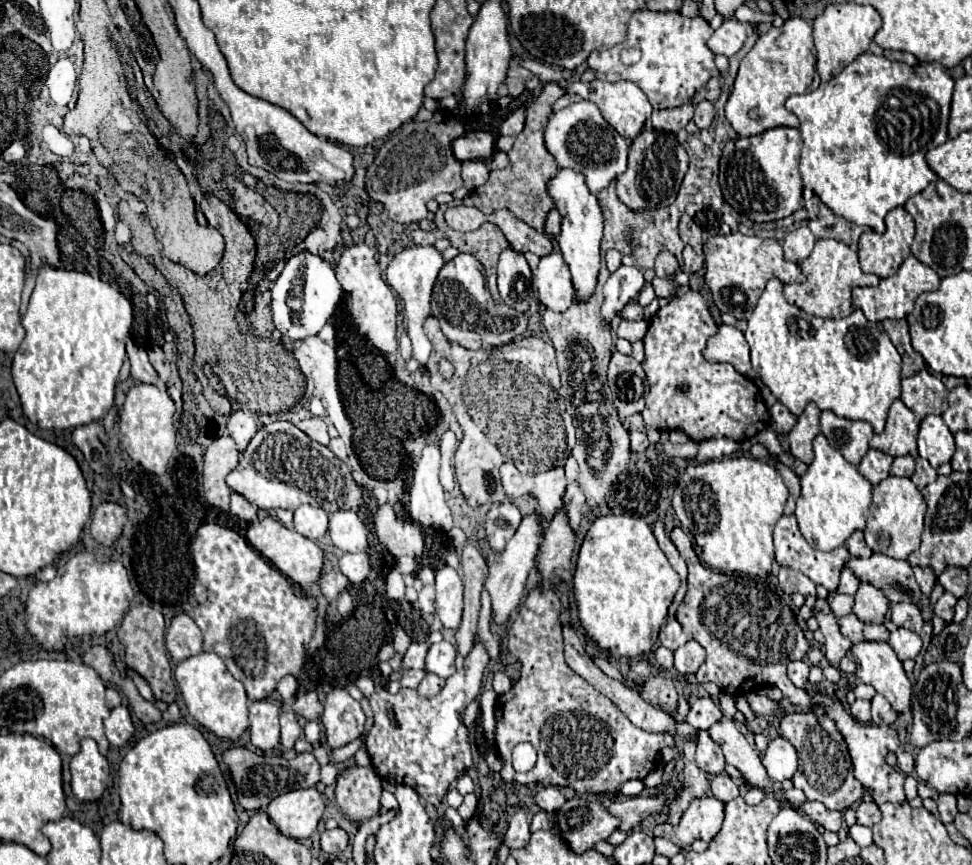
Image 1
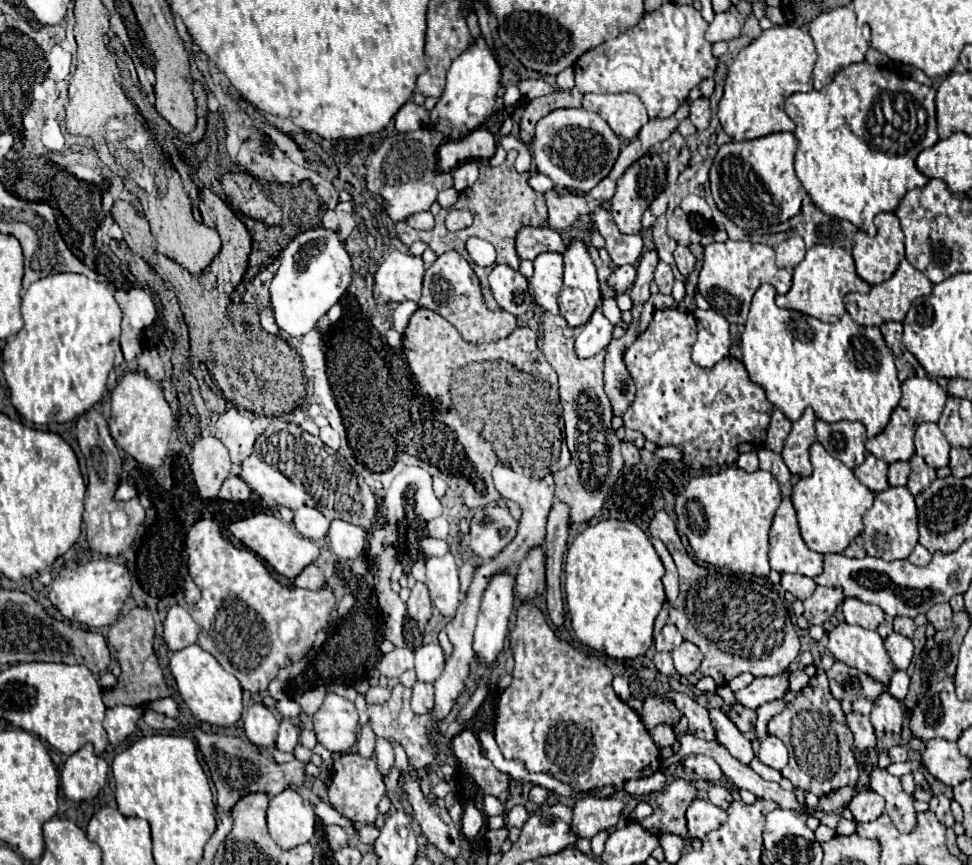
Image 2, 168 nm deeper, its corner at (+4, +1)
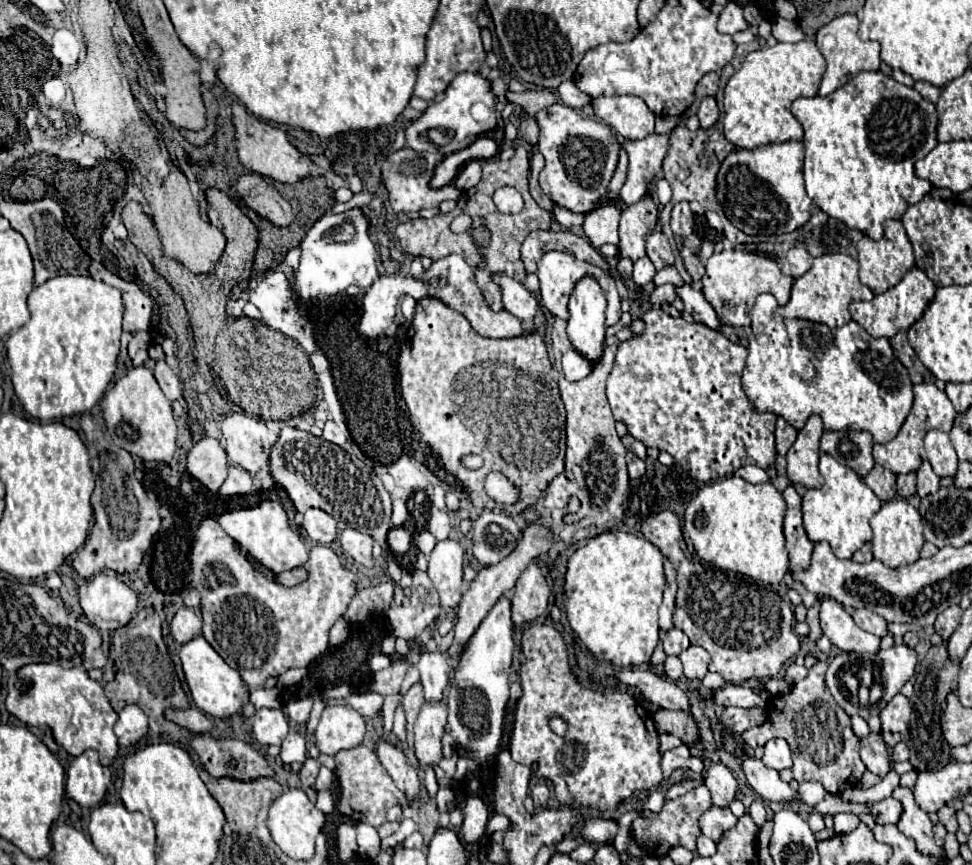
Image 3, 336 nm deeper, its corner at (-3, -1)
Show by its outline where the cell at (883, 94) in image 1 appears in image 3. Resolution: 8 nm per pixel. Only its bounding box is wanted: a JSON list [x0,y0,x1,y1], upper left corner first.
[791,71,937,241]

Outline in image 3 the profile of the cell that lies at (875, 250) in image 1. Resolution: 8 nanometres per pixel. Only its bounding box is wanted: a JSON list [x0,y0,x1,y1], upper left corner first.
[857,219,915,295]

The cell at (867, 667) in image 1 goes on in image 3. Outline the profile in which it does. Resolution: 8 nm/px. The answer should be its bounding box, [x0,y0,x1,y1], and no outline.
[819,599,881,655]

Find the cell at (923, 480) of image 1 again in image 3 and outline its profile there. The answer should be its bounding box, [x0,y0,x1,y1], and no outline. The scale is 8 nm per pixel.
[917,461,939,497]

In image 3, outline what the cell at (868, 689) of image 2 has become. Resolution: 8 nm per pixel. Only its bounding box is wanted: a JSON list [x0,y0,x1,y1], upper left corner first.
[873,645,917,712]

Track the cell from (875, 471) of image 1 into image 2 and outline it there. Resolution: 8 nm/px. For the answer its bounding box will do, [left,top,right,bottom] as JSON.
[854,455,888,493]

